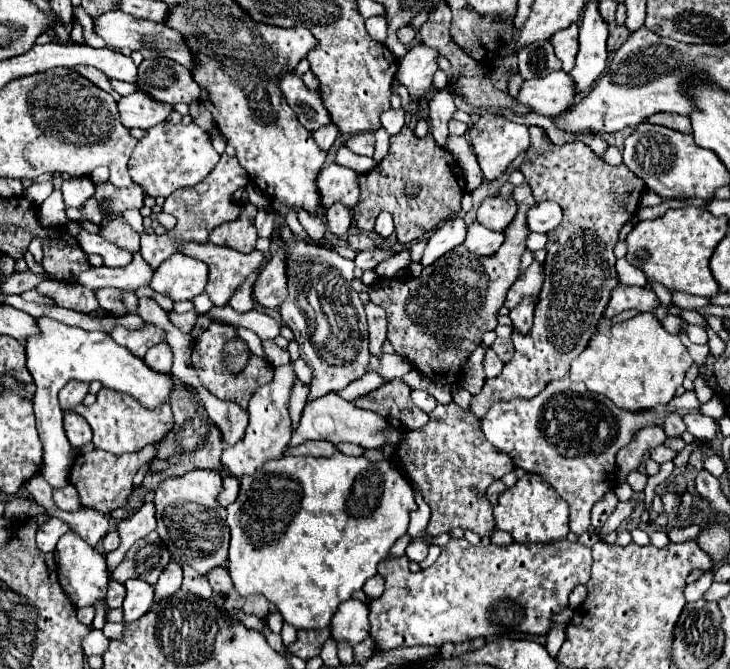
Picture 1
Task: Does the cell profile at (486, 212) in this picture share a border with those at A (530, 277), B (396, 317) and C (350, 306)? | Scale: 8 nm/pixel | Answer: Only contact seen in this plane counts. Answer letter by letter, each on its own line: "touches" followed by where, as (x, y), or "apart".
A: apart
B: touches (514, 214)
C: apart

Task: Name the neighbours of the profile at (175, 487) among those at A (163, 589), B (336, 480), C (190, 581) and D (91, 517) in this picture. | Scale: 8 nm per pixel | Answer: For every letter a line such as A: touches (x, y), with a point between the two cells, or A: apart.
A: touches (176, 562)
B: touches (229, 535)
C: touches (194, 568)
D: apart

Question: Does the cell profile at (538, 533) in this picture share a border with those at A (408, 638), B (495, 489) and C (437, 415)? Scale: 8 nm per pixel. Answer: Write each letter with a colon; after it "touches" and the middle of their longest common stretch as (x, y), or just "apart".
A: touches (538, 542)
B: touches (500, 495)
C: touches (493, 518)

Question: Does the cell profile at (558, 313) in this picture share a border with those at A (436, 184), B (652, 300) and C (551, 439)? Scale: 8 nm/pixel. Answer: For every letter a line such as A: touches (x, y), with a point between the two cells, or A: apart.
A: apart
B: touches (609, 299)
C: touches (521, 397)

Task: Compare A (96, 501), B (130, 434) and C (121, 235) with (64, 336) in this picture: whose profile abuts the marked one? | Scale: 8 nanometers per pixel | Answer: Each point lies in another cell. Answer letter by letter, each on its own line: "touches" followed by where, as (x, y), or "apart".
A: touches (71, 467)
B: touches (134, 398)
C: apart

